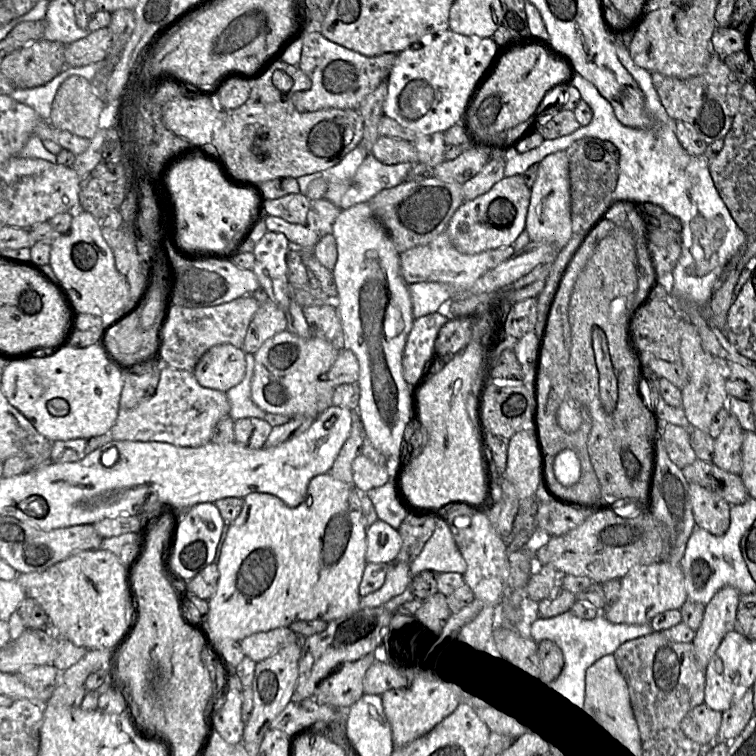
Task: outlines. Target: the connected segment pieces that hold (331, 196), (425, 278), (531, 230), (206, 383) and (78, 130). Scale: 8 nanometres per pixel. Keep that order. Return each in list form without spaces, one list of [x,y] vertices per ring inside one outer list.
[[[368,154],[357,168],[351,181],[327,182],[322,175],[309,184],[306,197],[310,200],[325,198],[342,210],[348,209],[358,203],[369,201],[373,196],[384,189],[395,187],[404,182],[412,165],[413,164],[409,162],[386,165],[381,163],[372,154]]]
[[[446,230],[429,243],[399,254],[399,263],[401,275],[407,285],[418,282],[439,282],[451,287],[455,296],[456,292],[466,292],[483,274],[508,260],[514,253],[512,245],[476,254],[461,253],[453,245]]]
[[[566,151],[546,156],[540,163],[537,178],[531,187],[526,217],[526,231],[533,242],[546,242],[558,249],[570,241],[572,231],[569,160]]]
[[[223,344],[208,350],[197,363],[193,374],[202,387],[226,393],[241,382],[245,365],[242,349]]]
[[[70,76],[59,86],[47,121],[57,129],[91,139],[98,129],[99,116],[103,108],[104,102],[96,95],[95,88],[89,80],[80,76]]]

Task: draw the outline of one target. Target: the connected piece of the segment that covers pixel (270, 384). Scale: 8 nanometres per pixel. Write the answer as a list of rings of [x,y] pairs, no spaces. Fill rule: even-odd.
[[[288,330],[266,340],[254,354],[254,370],[251,379],[251,399],[267,414],[281,414],[289,418],[308,416],[314,420],[333,406],[335,390],[326,377],[335,362],[339,350],[324,339],[304,339]]]

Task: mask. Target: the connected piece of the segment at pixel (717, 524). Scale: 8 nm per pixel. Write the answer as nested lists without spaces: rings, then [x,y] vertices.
[[[689,483],[689,494],[696,527],[715,536],[724,535],[730,526],[731,505],[696,483]]]

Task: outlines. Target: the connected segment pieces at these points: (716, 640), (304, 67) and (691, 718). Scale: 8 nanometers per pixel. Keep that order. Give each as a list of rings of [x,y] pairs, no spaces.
[[[726,586],[705,606],[703,620],[691,642],[700,667],[706,669],[725,635],[735,629],[740,597],[735,588]]]
[[[307,29],[298,67],[311,79],[309,90],[292,95],[299,112],[314,112],[328,108],[357,109],[363,99],[382,81],[388,79],[396,61],[396,53],[364,56],[325,38],[318,29]]]
[[[706,704],[692,708],[681,720],[682,732],[698,744],[712,745],[722,721],[722,712],[710,709]]]

